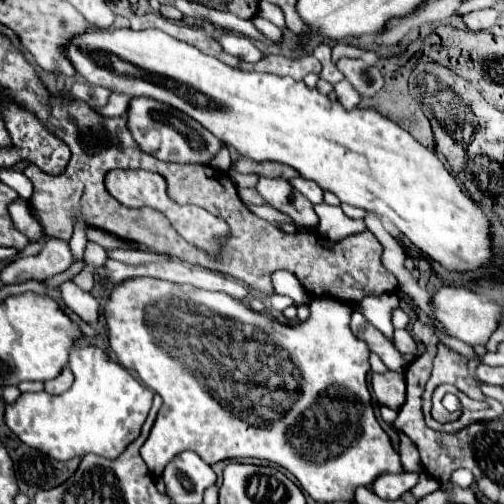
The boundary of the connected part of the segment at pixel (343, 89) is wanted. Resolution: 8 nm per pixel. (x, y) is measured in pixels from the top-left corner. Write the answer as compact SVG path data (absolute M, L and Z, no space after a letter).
M342 79L340 83L334 85L334 93L336 93L338 101L344 105L344 109L354 109L360 103L360 95L354 91L354 87L346 79Z

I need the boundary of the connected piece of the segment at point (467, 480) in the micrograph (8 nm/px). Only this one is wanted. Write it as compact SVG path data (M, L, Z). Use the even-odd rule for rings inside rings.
M456 469L448 483L456 483L460 487L470 487L474 483L474 475L472 475L470 469Z

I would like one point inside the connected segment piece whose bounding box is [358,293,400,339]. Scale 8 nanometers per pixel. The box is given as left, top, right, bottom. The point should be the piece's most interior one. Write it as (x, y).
(377, 310)

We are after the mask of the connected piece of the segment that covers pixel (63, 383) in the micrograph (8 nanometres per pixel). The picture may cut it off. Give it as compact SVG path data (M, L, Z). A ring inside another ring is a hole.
M66 367L56 379L50 379L50 381L44 383L44 391L46 391L46 393L52 393L52 395L60 395L60 393L64 393L66 389L70 389L72 381L74 381L74 375L72 375L70 369Z

